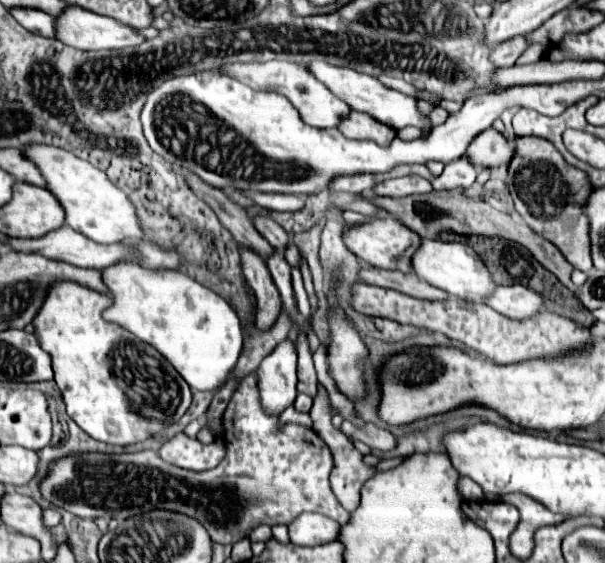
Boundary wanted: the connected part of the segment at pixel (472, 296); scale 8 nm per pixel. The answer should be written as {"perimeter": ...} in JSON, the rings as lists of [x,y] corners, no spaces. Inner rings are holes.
{"perimeter":[[[422,239],[420,249],[414,253],[412,271],[414,271],[414,275],[428,281],[430,285],[444,289],[452,297],[458,297],[468,303],[484,303],[490,297],[490,291],[494,291],[494,287],[498,287],[498,283],[490,275],[488,267],[482,263],[480,255],[474,253],[474,249],[464,243],[442,243],[442,241]]]}

